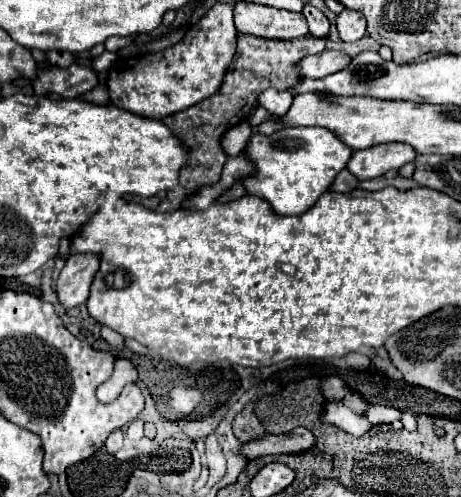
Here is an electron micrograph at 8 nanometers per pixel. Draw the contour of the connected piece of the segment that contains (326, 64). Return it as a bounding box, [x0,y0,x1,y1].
[296,50,350,78]

